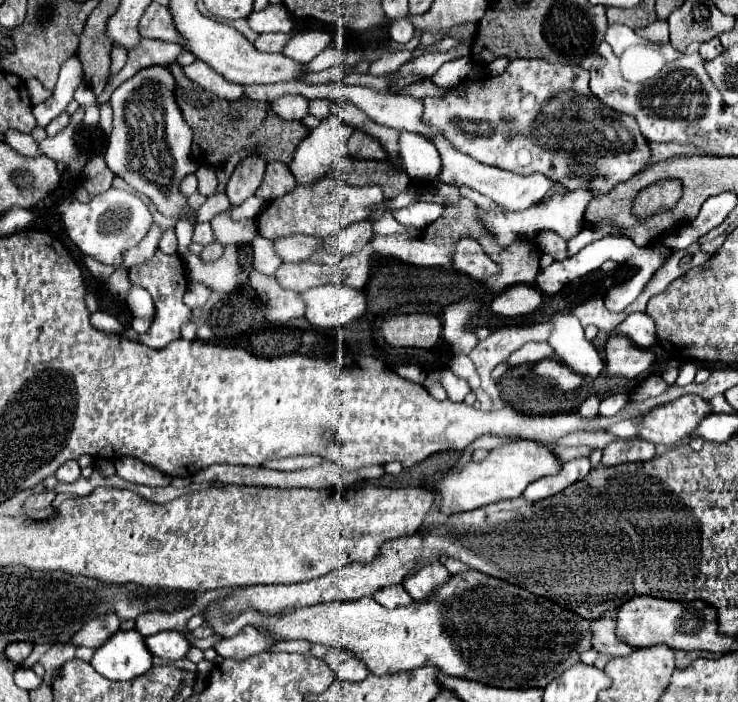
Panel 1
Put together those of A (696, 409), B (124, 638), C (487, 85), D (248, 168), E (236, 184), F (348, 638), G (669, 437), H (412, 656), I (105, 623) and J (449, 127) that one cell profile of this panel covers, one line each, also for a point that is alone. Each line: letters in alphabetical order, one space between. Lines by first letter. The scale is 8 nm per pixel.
A G
B
C J
D E
F H
I

